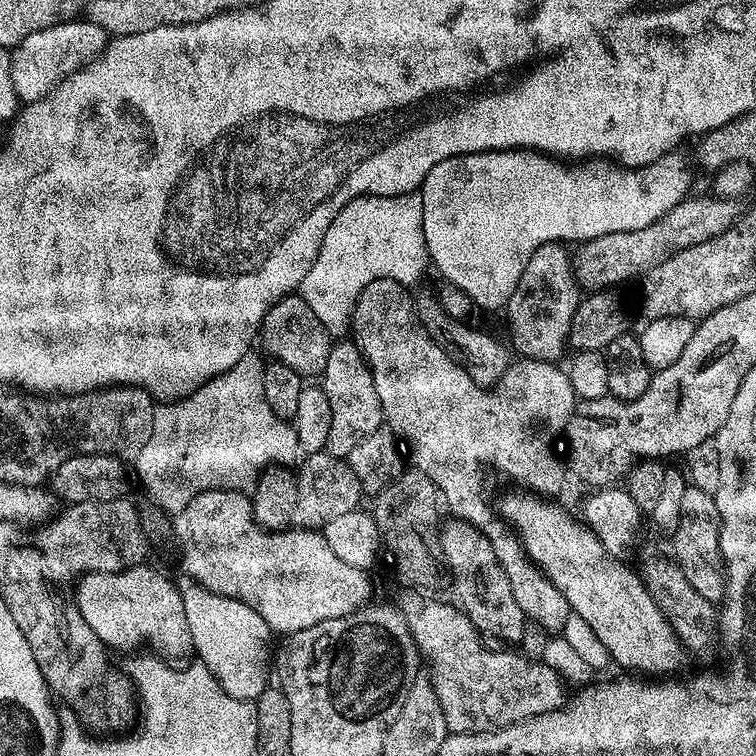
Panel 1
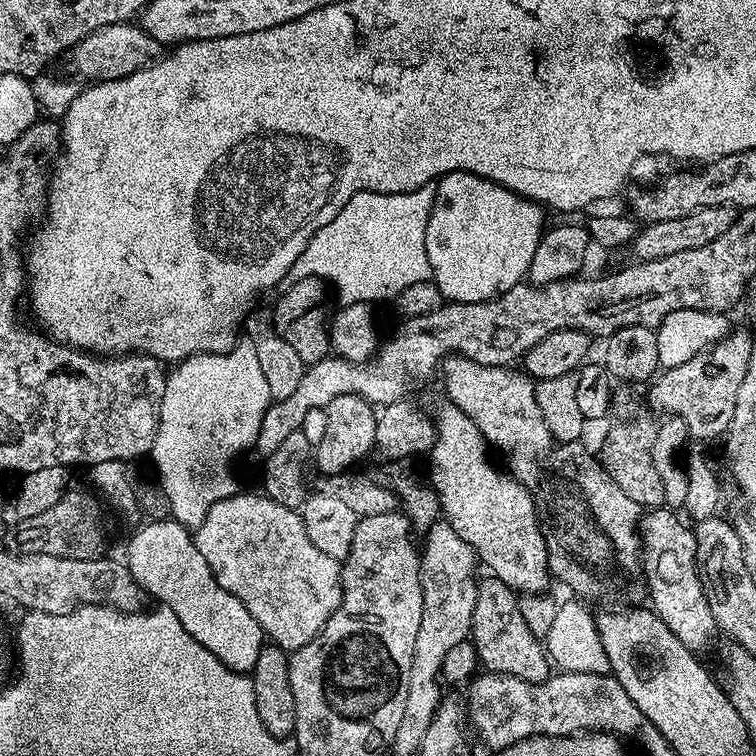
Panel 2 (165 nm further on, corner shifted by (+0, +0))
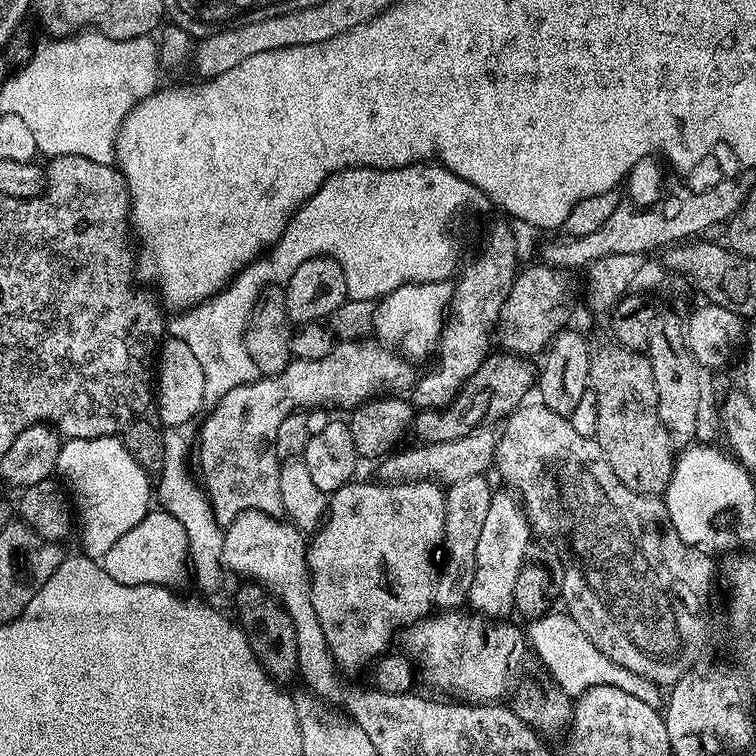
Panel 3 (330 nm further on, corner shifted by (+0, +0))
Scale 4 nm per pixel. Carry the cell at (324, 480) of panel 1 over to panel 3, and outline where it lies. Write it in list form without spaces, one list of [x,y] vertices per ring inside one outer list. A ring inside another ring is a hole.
[[[477,430],[450,442],[423,444],[406,452],[400,450],[383,457],[375,465],[376,472],[380,475],[377,477],[385,484],[412,484],[416,480],[430,480],[451,486],[466,482],[466,478],[483,476],[489,471],[487,468],[493,467],[497,439],[497,433],[492,433],[492,430]]]

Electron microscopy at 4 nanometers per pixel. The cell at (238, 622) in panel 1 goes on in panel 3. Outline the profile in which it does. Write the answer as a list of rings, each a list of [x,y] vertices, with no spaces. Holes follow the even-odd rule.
[[[164,509],[150,510],[138,526],[128,530],[110,548],[102,561],[116,582],[123,585],[162,585],[176,588],[189,573],[188,539],[185,527]]]

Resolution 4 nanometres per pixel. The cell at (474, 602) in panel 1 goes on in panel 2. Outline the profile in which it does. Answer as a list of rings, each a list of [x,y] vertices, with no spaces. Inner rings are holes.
[[[484,574],[476,581],[476,601],[472,614],[472,631],[470,641],[476,649],[477,661],[484,663],[483,667],[489,672],[501,672],[503,676],[522,678],[531,684],[540,684],[550,675],[550,659],[545,651],[541,637],[530,634],[526,621],[522,618],[522,610],[518,610],[518,596],[506,582],[502,582],[494,575]]]

